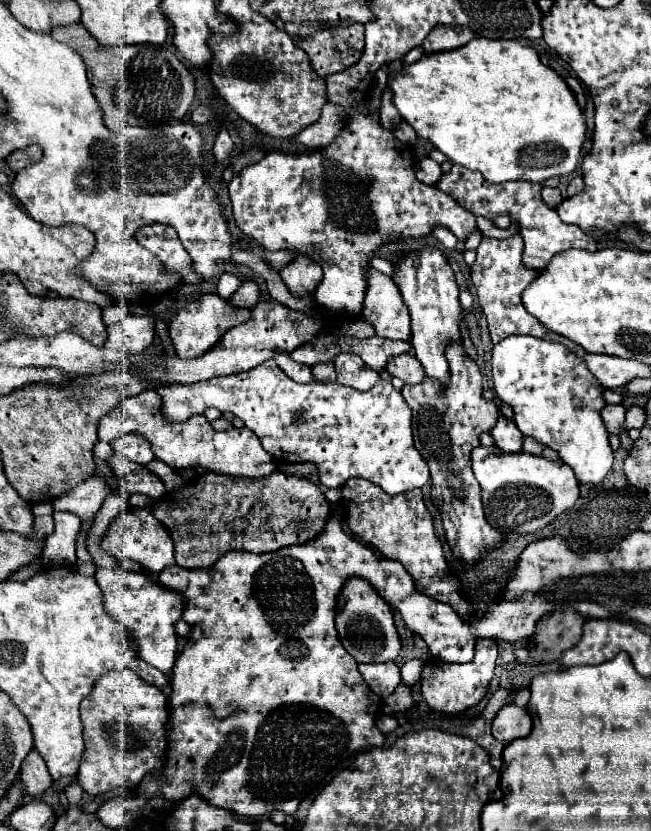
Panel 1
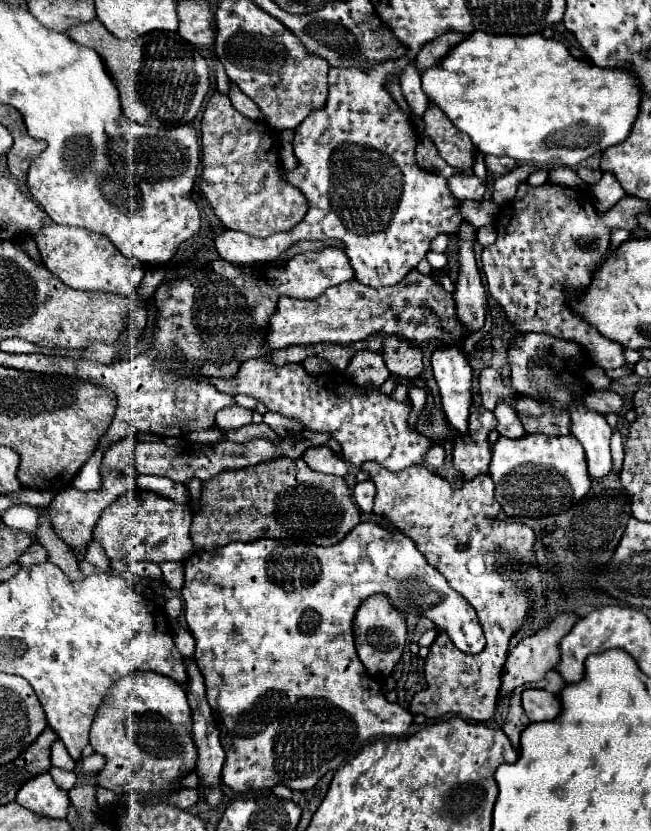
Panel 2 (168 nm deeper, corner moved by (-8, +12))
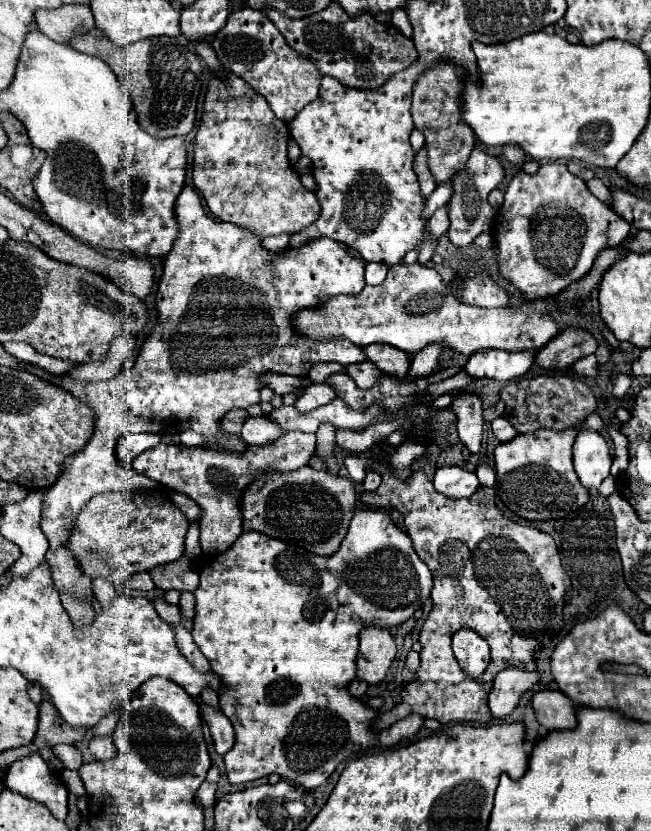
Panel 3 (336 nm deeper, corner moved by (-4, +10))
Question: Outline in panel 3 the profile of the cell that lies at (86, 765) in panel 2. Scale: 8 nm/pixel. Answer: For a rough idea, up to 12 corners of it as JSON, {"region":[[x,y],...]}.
{"region":[[92,738],[88,748],[96,760],[116,754],[112,738]]}

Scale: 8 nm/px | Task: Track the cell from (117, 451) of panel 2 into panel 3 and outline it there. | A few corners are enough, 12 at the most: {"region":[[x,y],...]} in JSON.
{"region":[[128,434],[116,454],[132,464],[148,448],[160,444],[158,434]]}

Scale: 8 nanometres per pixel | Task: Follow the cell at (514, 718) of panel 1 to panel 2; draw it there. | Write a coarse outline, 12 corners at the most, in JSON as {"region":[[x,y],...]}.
{"region":[[526,690],[522,706],[530,722],[554,720],[560,698]]}

